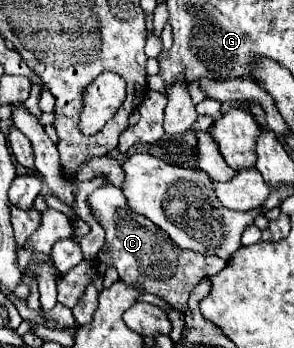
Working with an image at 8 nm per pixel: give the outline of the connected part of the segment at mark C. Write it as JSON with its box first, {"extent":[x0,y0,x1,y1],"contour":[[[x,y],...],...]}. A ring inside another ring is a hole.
{"extent":[89,186,225,312],"contour":[[[103,186],[89,196],[93,216],[101,222],[107,232],[107,252],[97,254],[97,262],[103,266],[113,266],[119,278],[129,286],[141,286],[141,290],[155,294],[173,308],[185,312],[187,298],[191,290],[199,284],[203,276],[215,276],[225,268],[225,260],[217,256],[205,256],[193,250],[183,250],[173,244],[165,232],[161,232],[151,220],[137,216],[117,186]]]}

